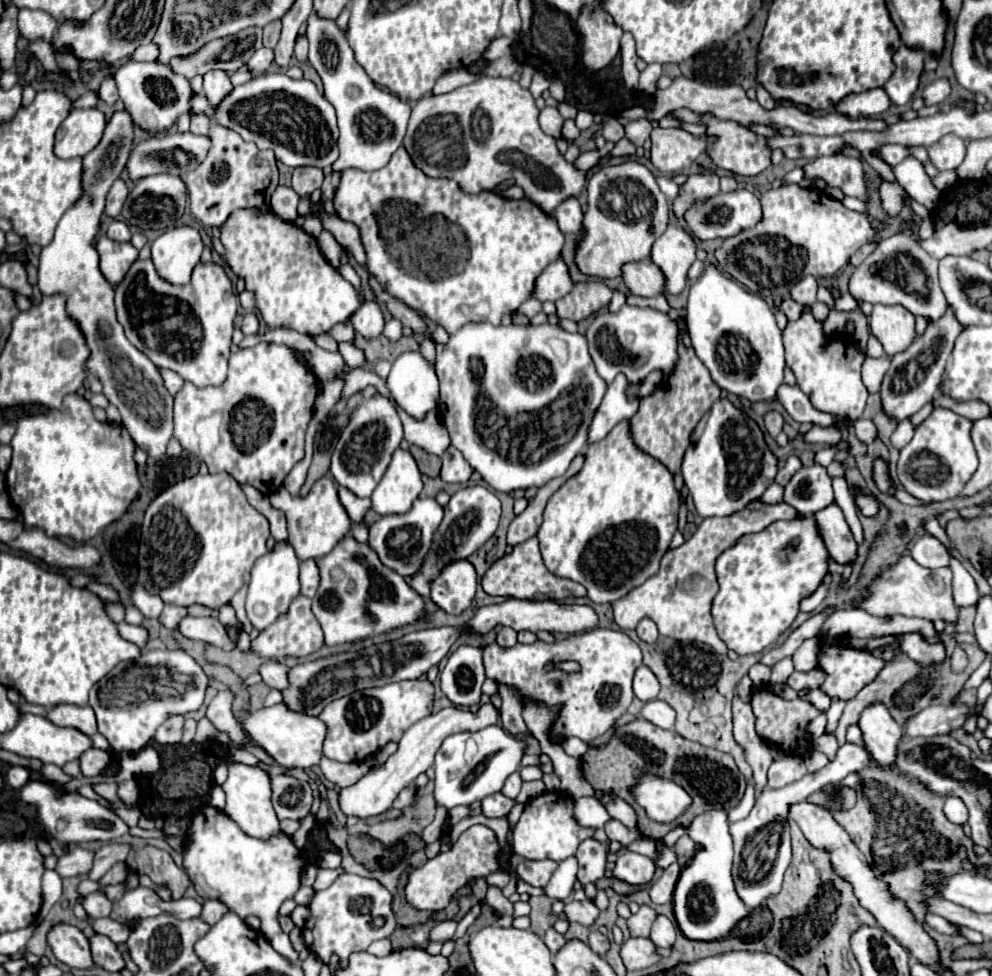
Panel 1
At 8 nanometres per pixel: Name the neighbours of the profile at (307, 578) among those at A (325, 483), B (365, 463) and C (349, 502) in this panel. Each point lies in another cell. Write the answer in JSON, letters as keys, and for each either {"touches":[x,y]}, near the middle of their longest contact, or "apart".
{"A":{"touches":[307,558]},"B":"apart","C":"apart"}

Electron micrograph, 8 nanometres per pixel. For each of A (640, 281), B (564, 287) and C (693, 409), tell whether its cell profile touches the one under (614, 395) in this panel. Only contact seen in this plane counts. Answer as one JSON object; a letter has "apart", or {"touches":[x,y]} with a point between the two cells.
{"A":"apart","B":"apart","C":{"touches":[636,409]}}

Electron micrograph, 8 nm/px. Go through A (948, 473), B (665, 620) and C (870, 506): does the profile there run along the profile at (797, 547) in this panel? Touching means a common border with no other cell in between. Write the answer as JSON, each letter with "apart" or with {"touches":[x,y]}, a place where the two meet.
{"A":"apart","B":{"touches":[735,544]},"C":"apart"}

